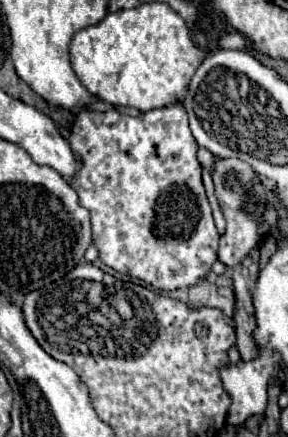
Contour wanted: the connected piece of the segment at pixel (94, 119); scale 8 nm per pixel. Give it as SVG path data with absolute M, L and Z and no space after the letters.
M181 103L151 109L137 117L125 115L119 109L109 109L105 113L83 109L77 113L75 125L71 127L69 145L81 161L81 167L69 185L77 191L79 203L91 211L93 245L99 249L99 259L107 267L137 277L161 291L191 287L211 271L211 265L217 261L219 233L201 179L203 167L197 159L199 145Z

